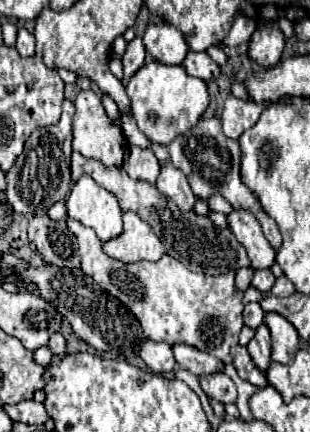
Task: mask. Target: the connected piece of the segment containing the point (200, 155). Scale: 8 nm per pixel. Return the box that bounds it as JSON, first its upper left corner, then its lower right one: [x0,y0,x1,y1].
[166,116,282,250]

